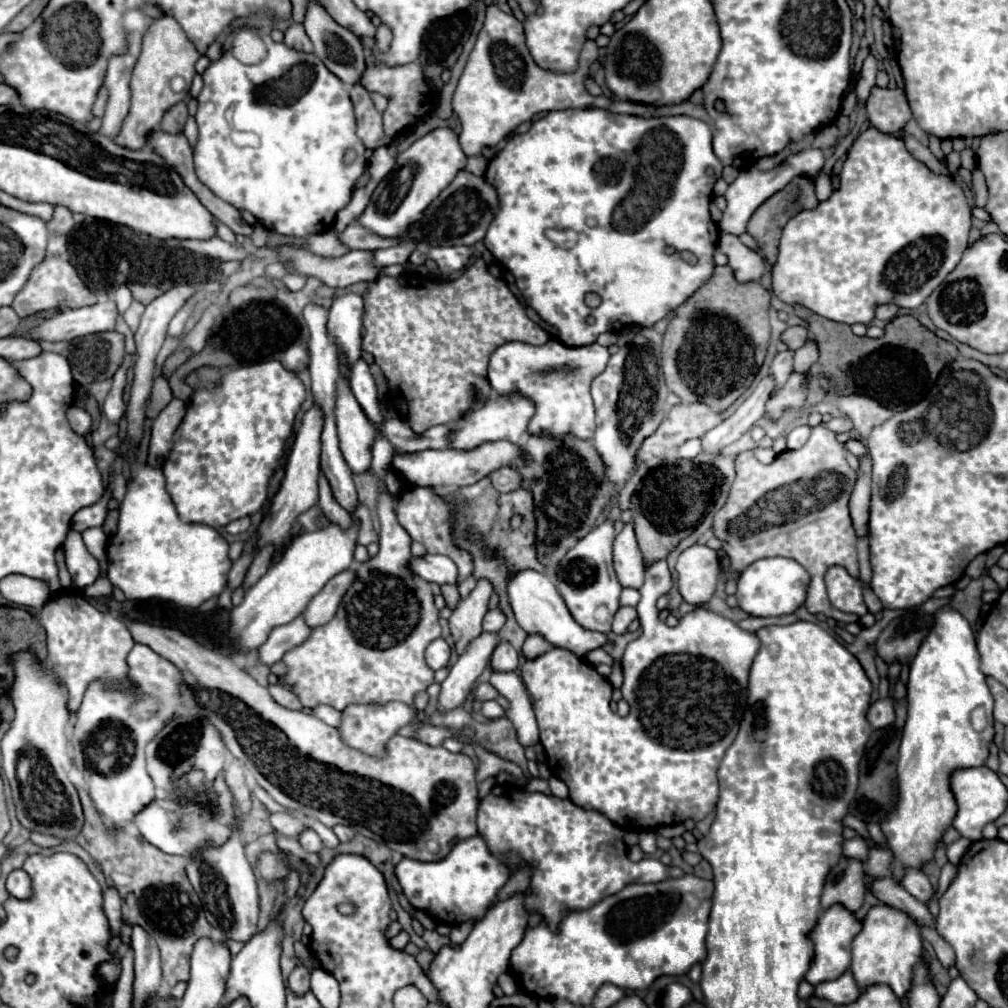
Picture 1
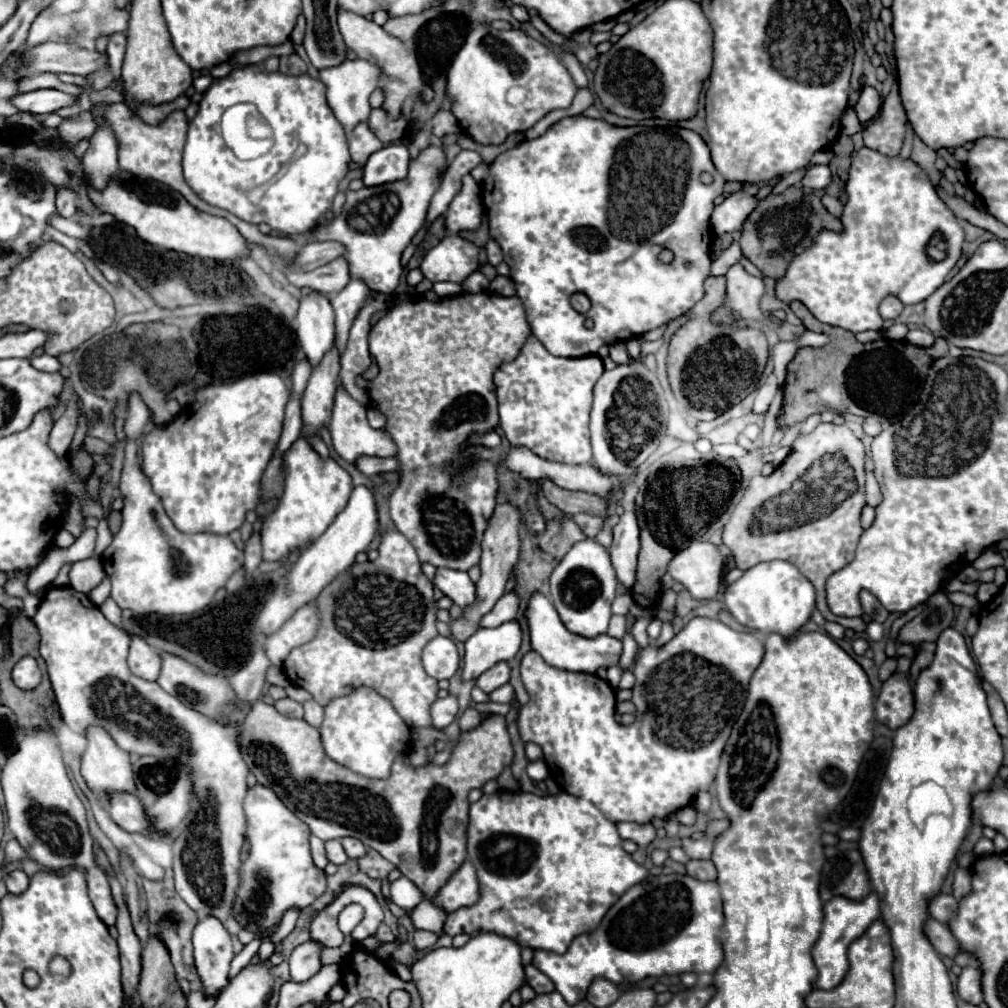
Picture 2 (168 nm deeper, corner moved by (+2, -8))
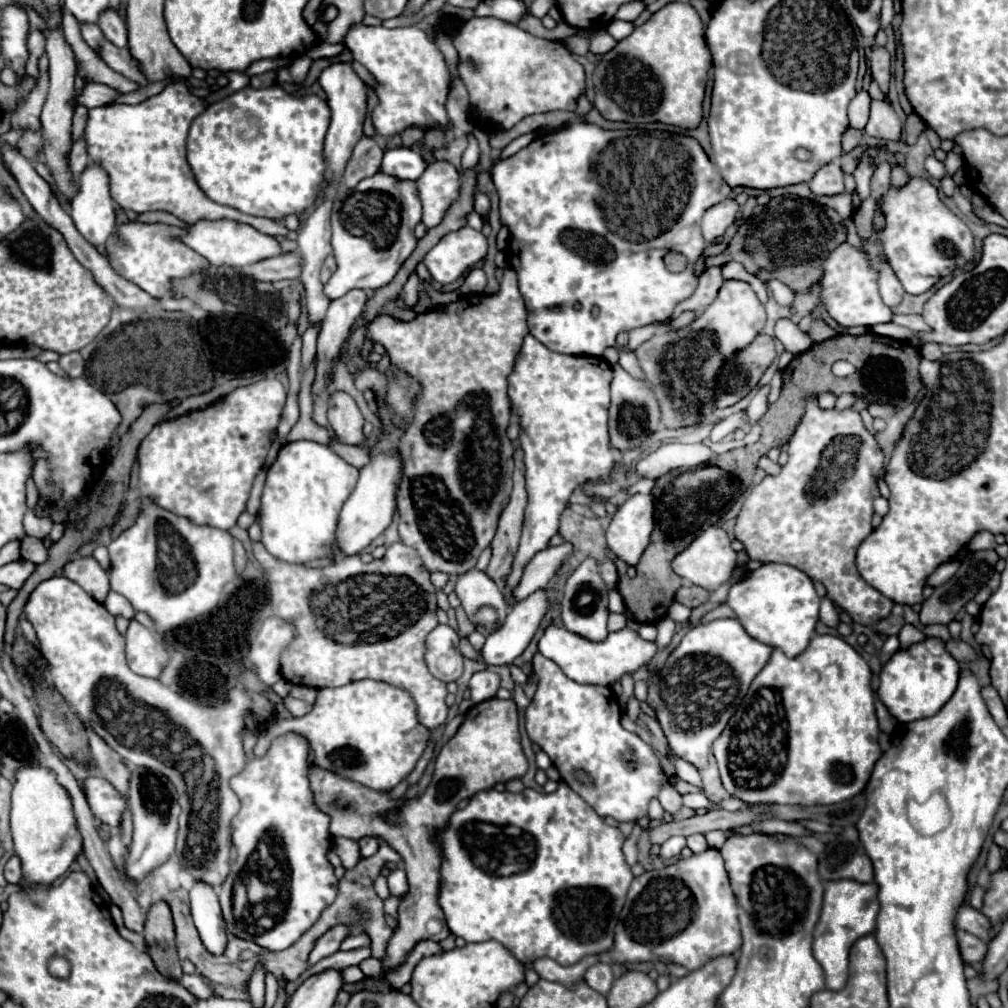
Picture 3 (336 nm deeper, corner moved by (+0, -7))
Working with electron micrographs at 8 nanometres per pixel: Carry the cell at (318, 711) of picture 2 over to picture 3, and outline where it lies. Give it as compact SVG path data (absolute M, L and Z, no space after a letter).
M307 685L291 687L291 697L295 697L295 699L305 699L309 703L315 703L315 695L317 695L317 689L313 689L313 687L307 687Z

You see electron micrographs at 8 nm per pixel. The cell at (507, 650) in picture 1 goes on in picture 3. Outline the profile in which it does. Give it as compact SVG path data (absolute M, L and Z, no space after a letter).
M489 669L475 673L469 681L469 691L471 691L473 703L481 703L481 701L491 699L497 693L497 689L499 689L499 675Z

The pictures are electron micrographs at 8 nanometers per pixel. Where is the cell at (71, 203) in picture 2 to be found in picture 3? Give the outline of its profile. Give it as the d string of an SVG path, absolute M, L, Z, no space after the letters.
M77 139L73 141L73 149L71 149L71 155L69 155L69 169L75 177L79 177L83 173L83 169L89 165L89 155L87 155L87 143L85 139Z

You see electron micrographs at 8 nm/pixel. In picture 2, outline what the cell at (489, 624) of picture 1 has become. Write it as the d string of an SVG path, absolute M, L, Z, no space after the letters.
M509 592L505 596L499 598L499 602L495 604L495 608L483 616L479 626L483 628L495 628L495 626L501 626L509 620L515 618L517 614L517 608L519 608L519 596L515 596L515 592Z

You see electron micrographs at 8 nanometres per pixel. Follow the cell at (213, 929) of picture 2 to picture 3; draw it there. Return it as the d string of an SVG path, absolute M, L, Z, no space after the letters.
M195 881L189 895L191 895L191 915L205 949L213 955L221 955L227 943L227 935L215 889L205 881Z

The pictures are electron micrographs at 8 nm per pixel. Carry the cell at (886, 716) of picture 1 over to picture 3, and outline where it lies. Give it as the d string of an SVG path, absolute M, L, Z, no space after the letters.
M927 637L925 641L913 643L909 649L899 649L881 667L879 679L879 699L889 709L889 713L901 721L911 723L923 717L933 717L957 689L961 665L945 649L945 641L937 637Z

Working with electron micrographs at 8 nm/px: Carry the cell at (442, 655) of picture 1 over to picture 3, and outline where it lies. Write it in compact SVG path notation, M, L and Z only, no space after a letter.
M437 625L427 635L427 667L433 677L449 683L463 673L463 655L459 651L459 635L449 625Z

